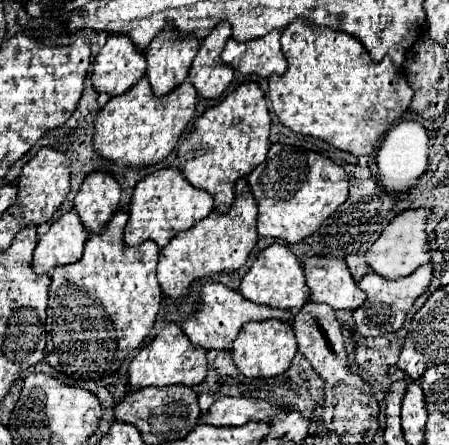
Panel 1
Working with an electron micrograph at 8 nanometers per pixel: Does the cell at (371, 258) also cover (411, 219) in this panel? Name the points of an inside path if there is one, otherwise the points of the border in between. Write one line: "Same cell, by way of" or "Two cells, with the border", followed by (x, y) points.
Same cell, by way of (398, 248)

